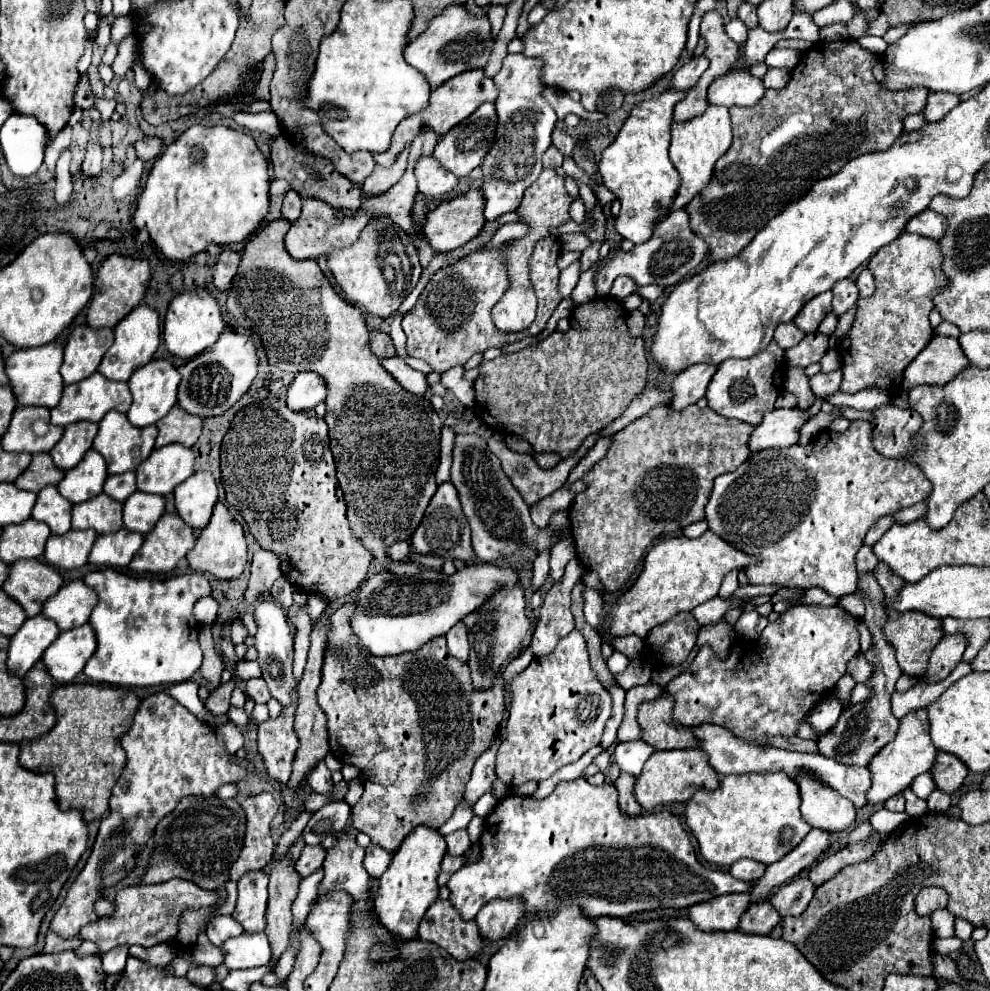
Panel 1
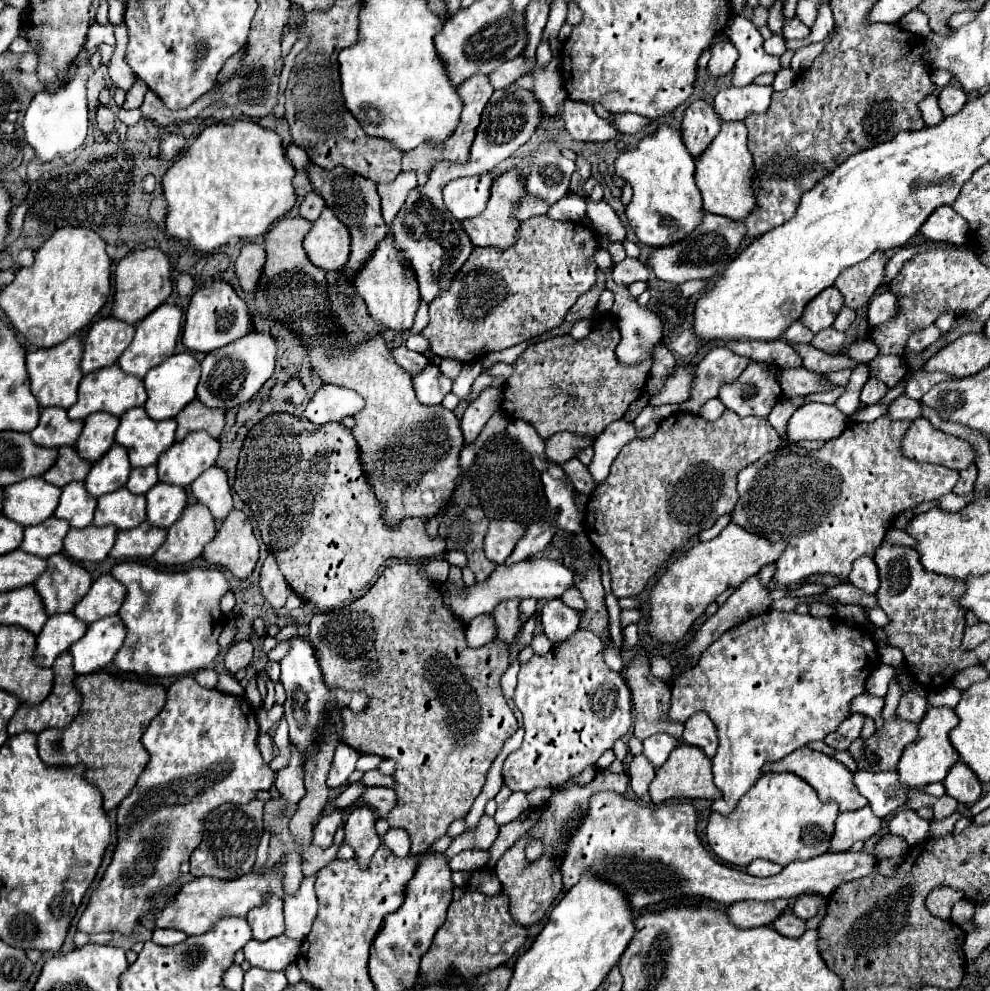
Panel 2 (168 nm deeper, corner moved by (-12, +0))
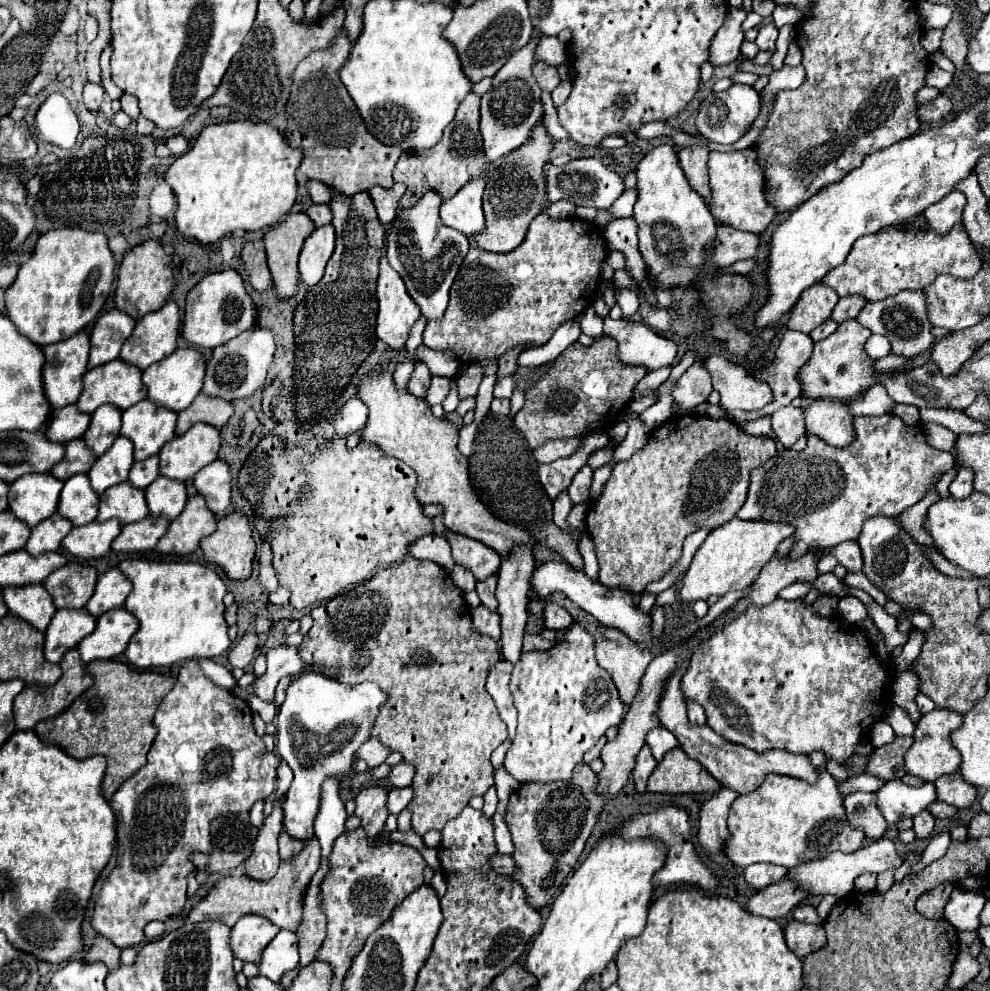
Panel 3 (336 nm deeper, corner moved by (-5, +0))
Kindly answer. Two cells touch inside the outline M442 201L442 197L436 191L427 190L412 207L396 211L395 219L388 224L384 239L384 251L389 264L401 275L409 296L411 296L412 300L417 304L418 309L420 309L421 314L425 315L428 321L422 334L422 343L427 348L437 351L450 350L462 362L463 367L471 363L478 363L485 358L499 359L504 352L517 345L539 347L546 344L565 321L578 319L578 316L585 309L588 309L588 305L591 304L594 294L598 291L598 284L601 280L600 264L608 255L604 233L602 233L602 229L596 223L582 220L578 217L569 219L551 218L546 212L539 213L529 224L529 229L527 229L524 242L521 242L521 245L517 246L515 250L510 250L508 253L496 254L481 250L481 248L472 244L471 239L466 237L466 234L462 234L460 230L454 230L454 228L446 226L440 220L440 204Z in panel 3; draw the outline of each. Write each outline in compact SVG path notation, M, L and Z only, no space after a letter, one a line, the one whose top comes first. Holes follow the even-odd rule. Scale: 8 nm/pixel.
M427 190L412 207L396 211L384 239L384 251L389 264L401 275L409 296L427 321L444 317L453 281L472 243L466 234L446 226L440 220L442 201L436 191Z
M546 212L533 218L524 242L508 253L487 252L471 243L450 289L444 317L428 320L422 334L422 343L431 350L450 350L462 362L463 367L485 358L499 359L504 352L517 345L544 345L565 321L578 319L588 309L601 280L600 264L607 255L604 233L596 223L578 217L551 218Z

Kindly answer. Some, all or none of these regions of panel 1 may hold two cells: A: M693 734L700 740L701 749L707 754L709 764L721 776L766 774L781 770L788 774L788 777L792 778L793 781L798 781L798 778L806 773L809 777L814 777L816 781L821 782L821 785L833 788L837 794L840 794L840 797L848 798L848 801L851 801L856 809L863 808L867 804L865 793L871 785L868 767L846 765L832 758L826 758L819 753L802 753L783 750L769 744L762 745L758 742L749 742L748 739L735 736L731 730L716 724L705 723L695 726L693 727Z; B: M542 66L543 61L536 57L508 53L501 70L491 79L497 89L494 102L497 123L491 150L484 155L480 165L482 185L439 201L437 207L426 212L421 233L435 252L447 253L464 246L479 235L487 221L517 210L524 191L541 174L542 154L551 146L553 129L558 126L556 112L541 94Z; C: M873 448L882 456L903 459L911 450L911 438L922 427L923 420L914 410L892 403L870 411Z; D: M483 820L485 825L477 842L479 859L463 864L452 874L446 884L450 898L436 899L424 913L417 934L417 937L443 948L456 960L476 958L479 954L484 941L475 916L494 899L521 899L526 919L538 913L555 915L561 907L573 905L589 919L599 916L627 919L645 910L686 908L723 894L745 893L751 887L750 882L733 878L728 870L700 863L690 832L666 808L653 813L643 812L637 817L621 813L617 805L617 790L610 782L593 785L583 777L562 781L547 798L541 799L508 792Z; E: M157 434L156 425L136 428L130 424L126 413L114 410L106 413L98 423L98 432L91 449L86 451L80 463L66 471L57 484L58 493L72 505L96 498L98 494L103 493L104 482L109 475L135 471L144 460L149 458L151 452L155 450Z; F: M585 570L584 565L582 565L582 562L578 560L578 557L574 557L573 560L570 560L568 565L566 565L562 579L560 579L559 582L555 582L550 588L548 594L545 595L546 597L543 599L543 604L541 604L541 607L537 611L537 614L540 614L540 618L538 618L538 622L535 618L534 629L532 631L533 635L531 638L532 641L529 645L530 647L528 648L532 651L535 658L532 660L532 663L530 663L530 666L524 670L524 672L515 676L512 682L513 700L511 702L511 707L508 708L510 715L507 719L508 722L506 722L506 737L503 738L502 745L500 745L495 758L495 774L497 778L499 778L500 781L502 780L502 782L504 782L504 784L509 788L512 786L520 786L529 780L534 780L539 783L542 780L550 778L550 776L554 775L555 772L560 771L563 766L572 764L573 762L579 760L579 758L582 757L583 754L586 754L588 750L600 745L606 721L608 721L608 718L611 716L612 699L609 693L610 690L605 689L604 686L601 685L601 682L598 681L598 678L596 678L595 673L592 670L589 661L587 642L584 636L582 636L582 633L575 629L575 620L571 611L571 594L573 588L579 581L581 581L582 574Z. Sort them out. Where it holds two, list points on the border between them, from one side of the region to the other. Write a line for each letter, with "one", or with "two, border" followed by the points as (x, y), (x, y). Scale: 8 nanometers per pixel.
A: one
B: two, border (479, 188), (484, 201), (482, 215), (486, 221)
C: one
D: two, border (447, 899), (464, 920), (474, 920)
E: two, border (91, 449), (93, 448), (103, 458), (109, 474)
F: two, border (575, 629), (572, 629), (565, 635), (550, 653), (535, 657)

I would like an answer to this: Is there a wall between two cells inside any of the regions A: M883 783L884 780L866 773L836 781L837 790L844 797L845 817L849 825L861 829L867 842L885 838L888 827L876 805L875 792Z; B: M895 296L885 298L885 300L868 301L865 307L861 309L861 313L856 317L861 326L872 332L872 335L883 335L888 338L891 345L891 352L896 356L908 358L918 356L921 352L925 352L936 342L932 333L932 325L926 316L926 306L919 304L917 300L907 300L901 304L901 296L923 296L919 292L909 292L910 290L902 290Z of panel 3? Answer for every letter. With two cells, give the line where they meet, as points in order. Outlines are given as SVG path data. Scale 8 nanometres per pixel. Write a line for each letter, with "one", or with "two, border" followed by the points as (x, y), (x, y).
A: two, border (874, 793), (854, 791), (844, 797)
B: one

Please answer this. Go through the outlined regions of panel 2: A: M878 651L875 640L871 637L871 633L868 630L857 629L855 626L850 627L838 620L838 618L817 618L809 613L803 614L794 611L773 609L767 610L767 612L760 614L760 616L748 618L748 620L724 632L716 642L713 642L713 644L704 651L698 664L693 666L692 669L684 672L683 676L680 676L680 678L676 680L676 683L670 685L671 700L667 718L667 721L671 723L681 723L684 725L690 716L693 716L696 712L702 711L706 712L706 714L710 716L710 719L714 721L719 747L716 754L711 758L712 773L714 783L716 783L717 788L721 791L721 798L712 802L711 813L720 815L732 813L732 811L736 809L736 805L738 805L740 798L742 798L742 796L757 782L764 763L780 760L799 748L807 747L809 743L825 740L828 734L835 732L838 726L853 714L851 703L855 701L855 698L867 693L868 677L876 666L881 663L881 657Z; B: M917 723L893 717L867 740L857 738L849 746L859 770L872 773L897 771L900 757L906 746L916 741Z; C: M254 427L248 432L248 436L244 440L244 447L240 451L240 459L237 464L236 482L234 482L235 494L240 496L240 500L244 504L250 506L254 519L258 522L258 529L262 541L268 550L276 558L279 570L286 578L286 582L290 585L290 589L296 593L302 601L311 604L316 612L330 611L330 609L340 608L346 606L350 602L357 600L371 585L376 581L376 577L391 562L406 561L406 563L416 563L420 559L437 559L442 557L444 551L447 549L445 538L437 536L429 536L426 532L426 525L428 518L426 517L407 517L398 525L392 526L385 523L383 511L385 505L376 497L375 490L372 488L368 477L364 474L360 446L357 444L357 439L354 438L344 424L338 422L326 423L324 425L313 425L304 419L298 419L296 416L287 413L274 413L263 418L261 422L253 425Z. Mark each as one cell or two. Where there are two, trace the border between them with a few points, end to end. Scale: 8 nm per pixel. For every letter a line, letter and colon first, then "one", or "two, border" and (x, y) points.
A: one
B: one
C: one

